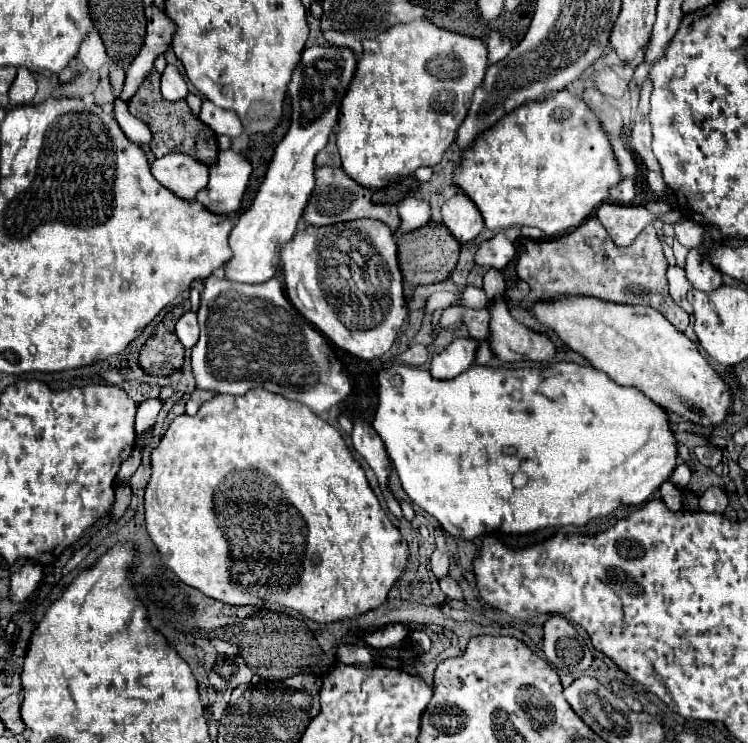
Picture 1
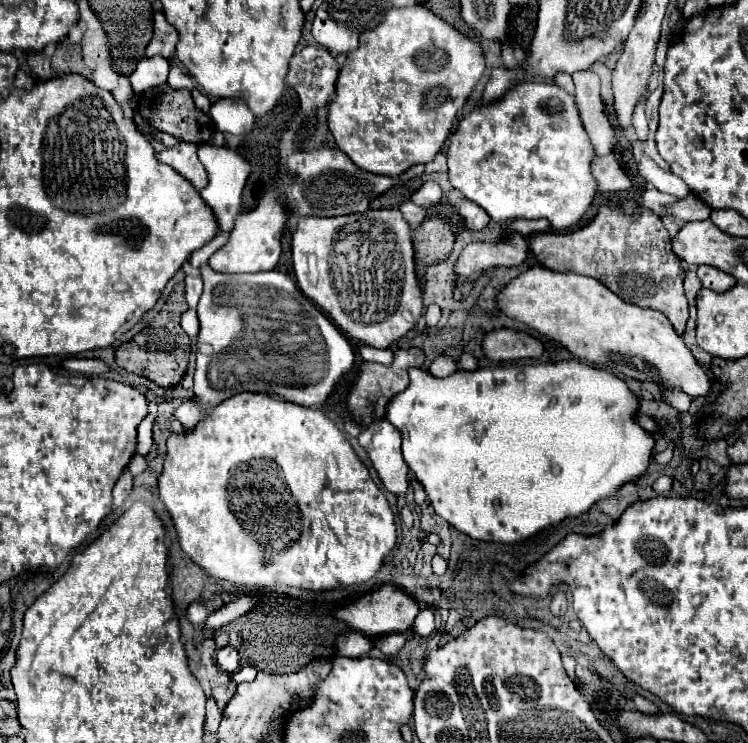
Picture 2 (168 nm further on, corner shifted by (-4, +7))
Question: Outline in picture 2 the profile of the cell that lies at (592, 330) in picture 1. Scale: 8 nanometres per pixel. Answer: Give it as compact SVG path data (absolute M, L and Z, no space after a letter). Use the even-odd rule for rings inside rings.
M538 264L512 278L496 294L496 306L502 314L562 344L588 364L610 368L636 380L650 380L658 386L678 386L690 398L710 392L708 376L662 312L628 304L594 278L552 272Z

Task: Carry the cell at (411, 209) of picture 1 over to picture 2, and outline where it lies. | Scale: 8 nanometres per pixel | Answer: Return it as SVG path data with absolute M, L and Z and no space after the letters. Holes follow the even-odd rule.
M424 182L422 188L412 196L412 202L422 206L422 208L430 208L434 206L438 200L442 198L442 190L436 182Z

